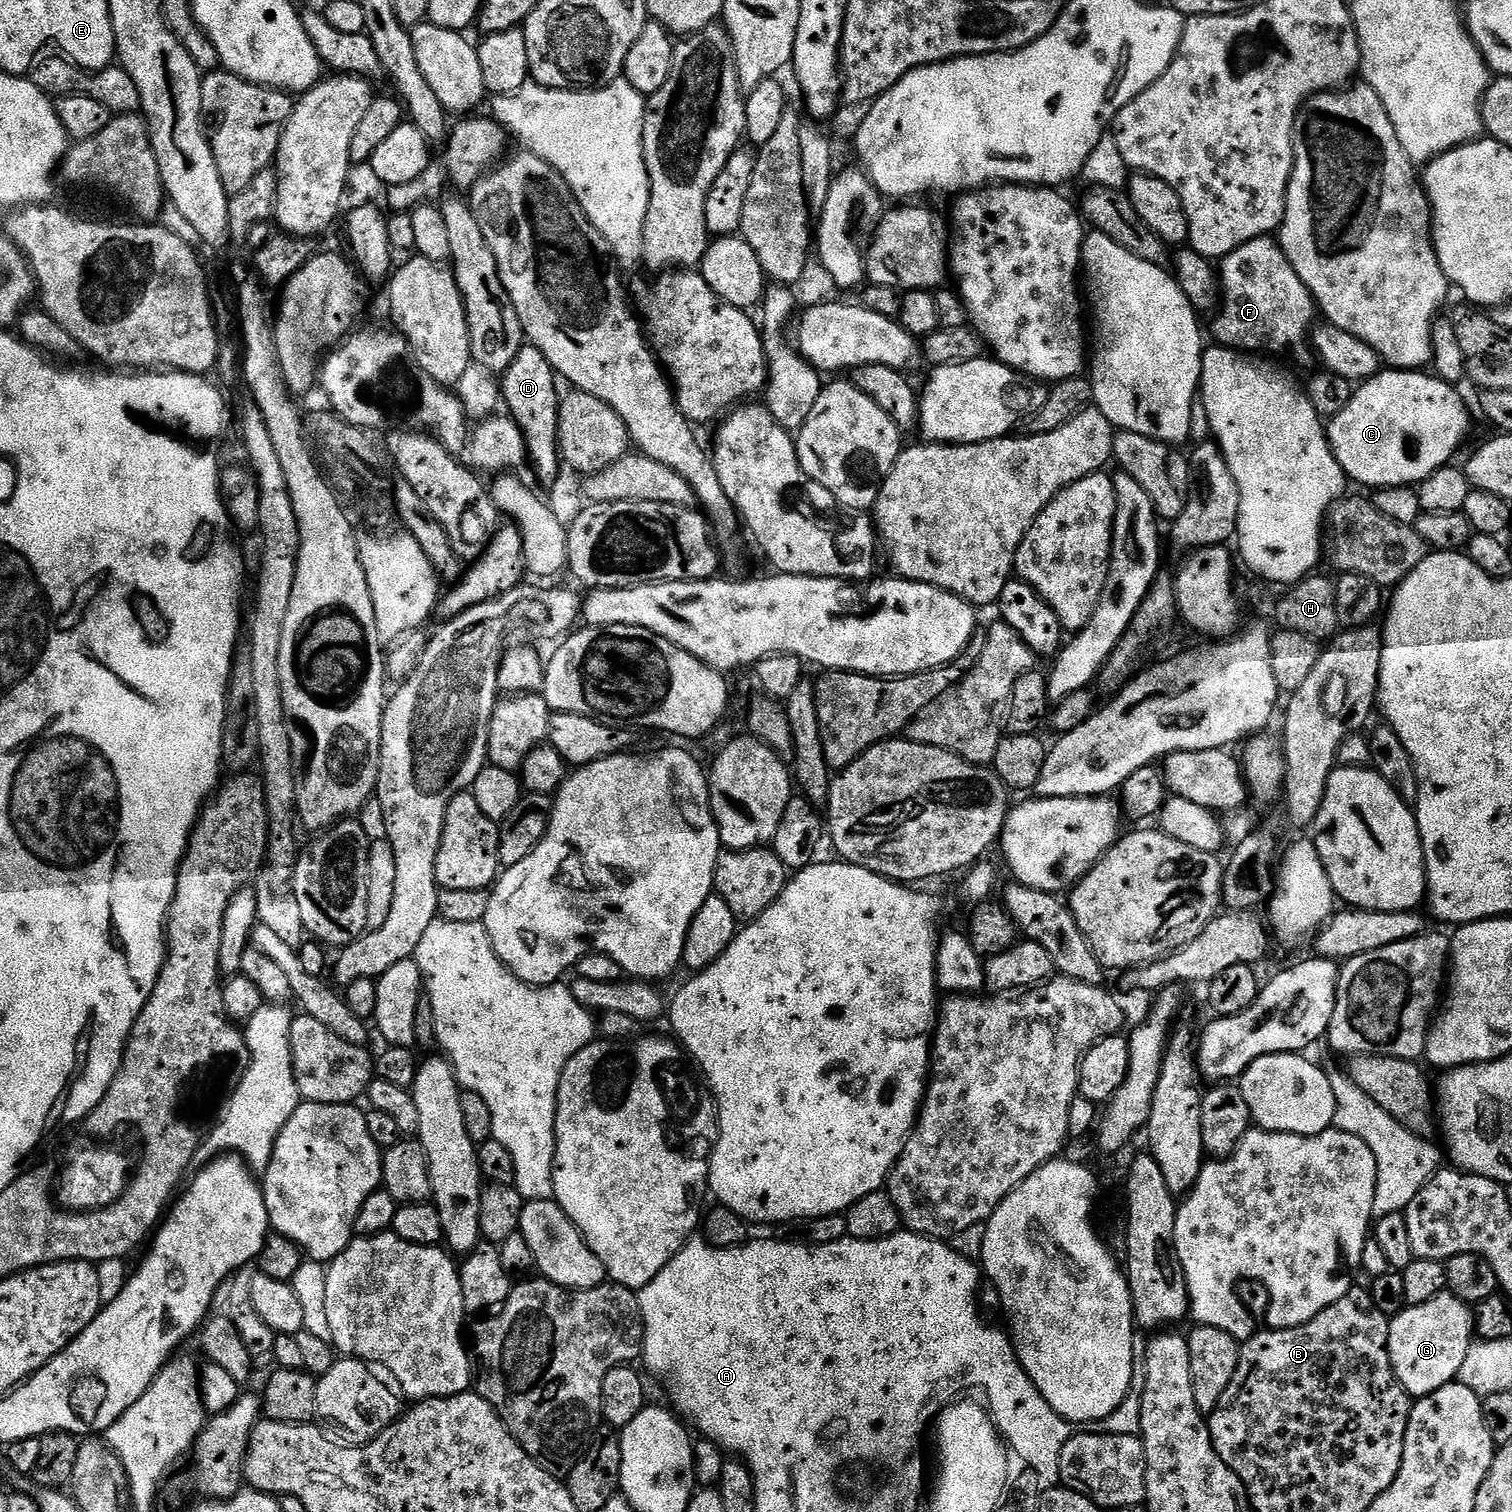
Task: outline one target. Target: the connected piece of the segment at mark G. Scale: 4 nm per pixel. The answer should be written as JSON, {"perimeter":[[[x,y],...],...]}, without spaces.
{"perimeter":[[[1445,1290],[1438,1298],[1422,1302],[1422,1306],[1409,1306],[1397,1316],[1391,1317],[1388,1325],[1388,1353],[1398,1382],[1413,1398],[1434,1394],[1442,1386],[1456,1380],[1458,1370],[1466,1358],[1466,1350],[1474,1342],[1474,1312],[1469,1305],[1461,1302]]]}

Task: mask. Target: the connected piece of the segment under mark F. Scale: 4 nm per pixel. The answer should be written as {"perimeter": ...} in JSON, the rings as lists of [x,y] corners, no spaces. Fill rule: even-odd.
{"perimeter":[[[1271,235],[1260,236],[1257,240],[1246,242],[1219,261],[1218,279],[1222,289],[1222,307],[1211,317],[1212,336],[1216,339],[1213,341],[1217,345],[1235,348],[1237,352],[1249,354],[1272,354],[1268,352],[1284,352],[1288,348],[1289,354],[1298,363],[1313,363],[1314,353],[1310,347],[1310,333],[1318,316],[1316,300],[1302,282],[1302,278],[1298,278],[1294,266],[1286,258],[1284,249]]]}

